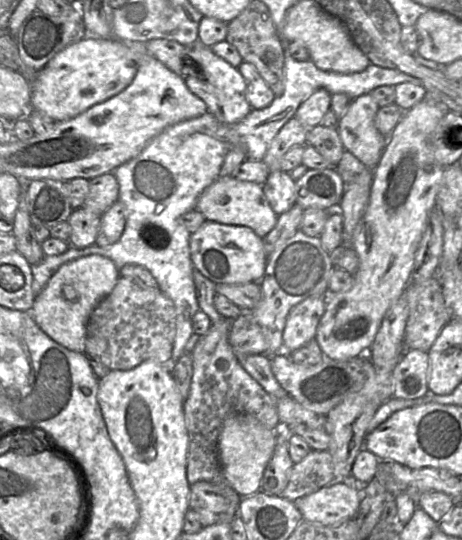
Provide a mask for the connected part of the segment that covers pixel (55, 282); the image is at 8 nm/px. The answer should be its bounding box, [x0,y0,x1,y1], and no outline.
[30,254,120,353]

